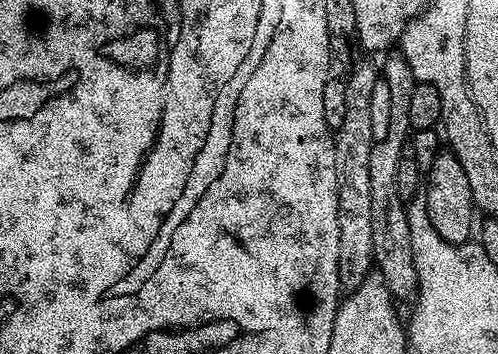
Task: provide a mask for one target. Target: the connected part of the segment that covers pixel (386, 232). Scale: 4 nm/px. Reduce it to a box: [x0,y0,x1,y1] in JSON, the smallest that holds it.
[367,52,418,299]

